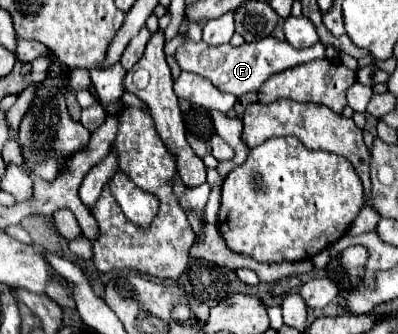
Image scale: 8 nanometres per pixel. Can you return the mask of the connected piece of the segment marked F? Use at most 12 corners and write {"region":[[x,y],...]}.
{"region":[[272,36],[174,52],[182,70],[242,96],[270,76],[324,58],[326,46],[292,48]]}

